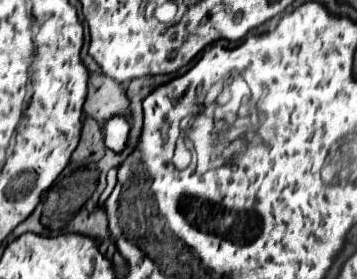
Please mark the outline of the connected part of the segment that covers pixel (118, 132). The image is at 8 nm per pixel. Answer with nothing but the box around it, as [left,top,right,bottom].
[104,117,130,151]

